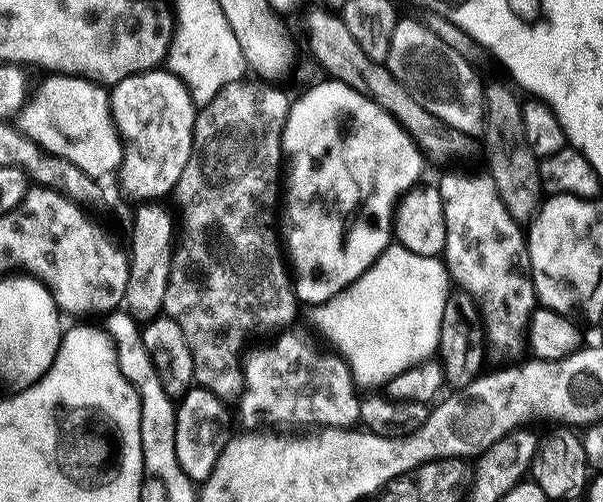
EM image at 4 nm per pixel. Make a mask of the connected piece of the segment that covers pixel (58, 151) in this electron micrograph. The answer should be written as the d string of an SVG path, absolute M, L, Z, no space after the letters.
M49 74L44 78L46 80L34 92L32 89L23 105L25 135L45 151L67 158L67 162L88 176L102 178L112 168L113 171L120 169L123 141L113 122L110 93L100 83L87 80L84 76Z

